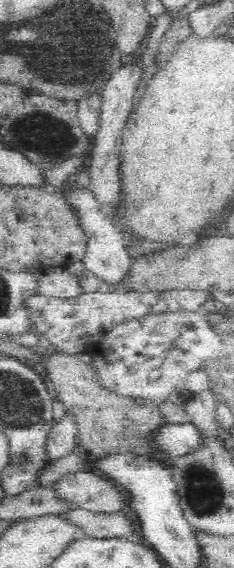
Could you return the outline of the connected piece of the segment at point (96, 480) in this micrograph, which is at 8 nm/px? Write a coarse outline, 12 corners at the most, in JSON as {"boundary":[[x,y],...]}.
{"boundary":[[62,476],[58,497],[75,508],[127,511],[130,496],[107,476]]}

